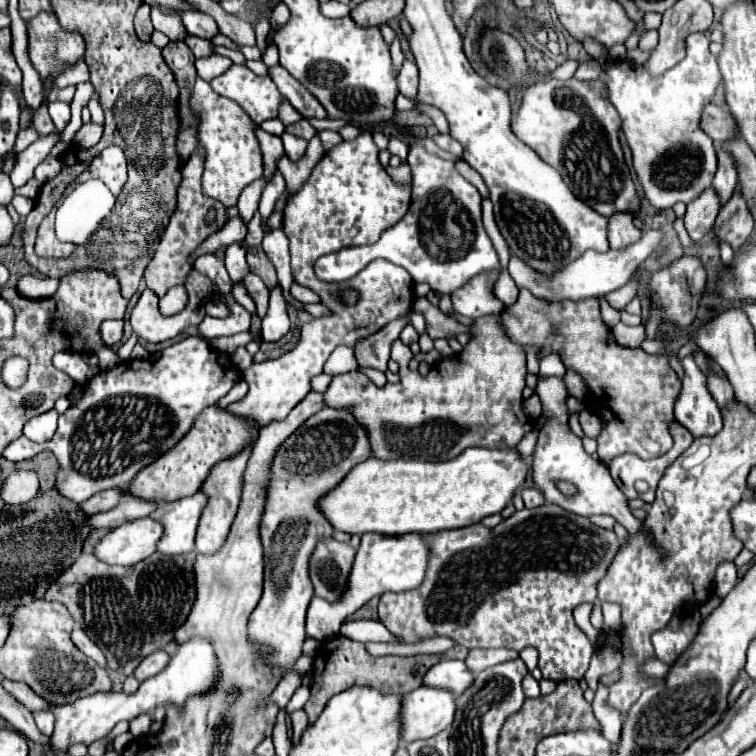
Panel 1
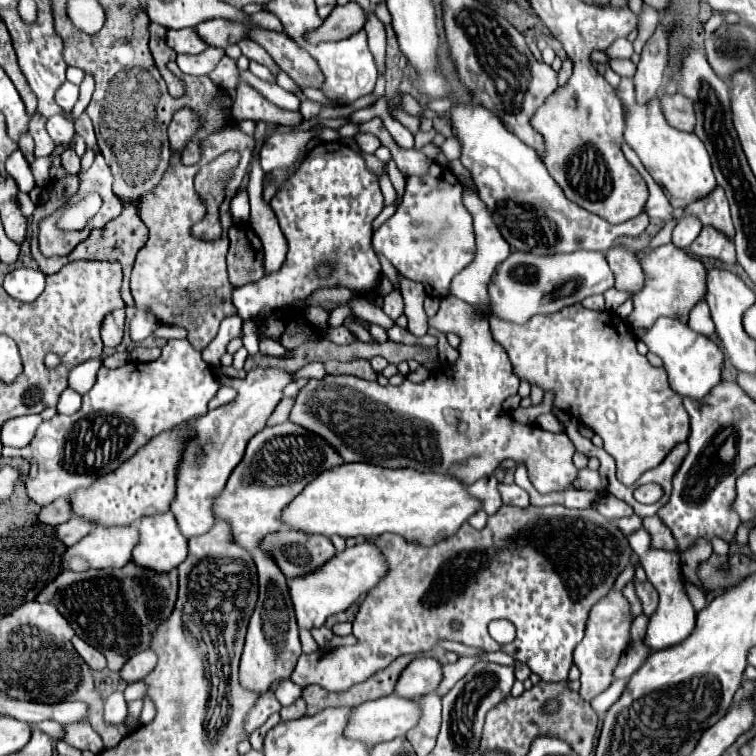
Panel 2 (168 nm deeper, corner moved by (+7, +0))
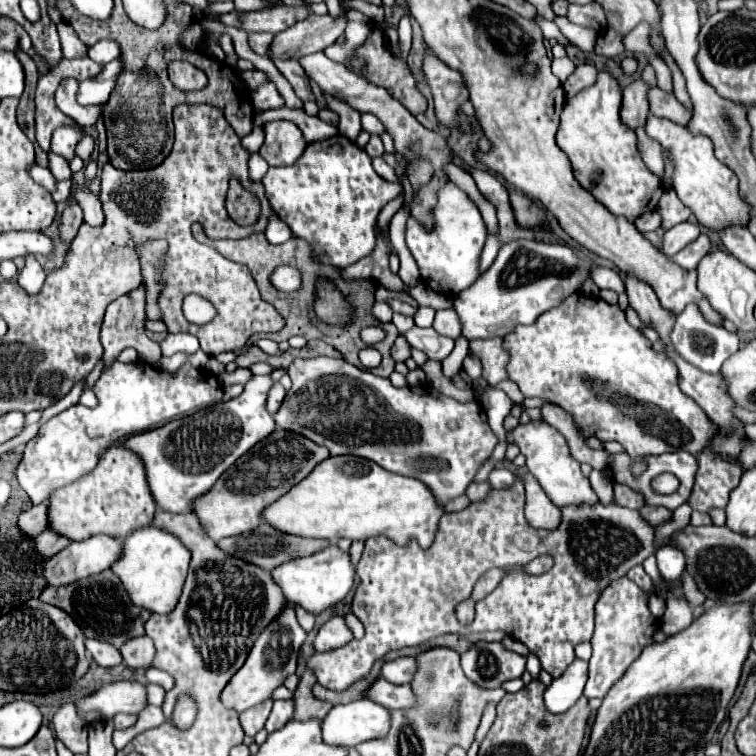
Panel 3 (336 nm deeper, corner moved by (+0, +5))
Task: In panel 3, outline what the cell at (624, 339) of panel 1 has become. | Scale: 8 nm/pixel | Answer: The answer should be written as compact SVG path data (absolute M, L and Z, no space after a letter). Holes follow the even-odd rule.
M688 305L678 317L676 317L676 323L674 323L674 329L670 333L670 341L672 341L672 347L674 351L684 359L688 361L690 365L706 371L706 373L720 373L722 369L722 363L734 355L738 351L738 335L732 333L732 331L726 331L722 325L714 325L710 321L706 321L700 313L700 309L696 305Z

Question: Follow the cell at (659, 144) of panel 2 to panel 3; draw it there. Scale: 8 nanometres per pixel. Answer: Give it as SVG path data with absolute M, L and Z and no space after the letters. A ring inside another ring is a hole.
M654 115L648 117L644 125L650 139L658 141L662 145L662 151L666 159L674 165L672 171L672 187L678 195L678 199L696 215L698 223L718 231L726 225L746 225L748 223L748 205L742 201L738 193L738 179L726 165L722 165L714 157L712 141L706 135L692 135L688 127L676 125L668 119L658 119Z

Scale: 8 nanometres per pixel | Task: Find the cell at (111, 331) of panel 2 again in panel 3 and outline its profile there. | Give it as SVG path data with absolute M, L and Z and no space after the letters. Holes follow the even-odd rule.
M138 287L136 291L124 295L124 297L118 297L116 301L112 301L112 305L106 309L104 323L102 323L102 333L100 333L100 339L102 339L102 345L104 345L104 357L102 357L102 361L106 363L106 367L126 347L136 349L138 356L146 363L154 364L162 359L160 345L152 341L152 339L148 339L146 333L144 333L144 321L146 321L144 299L146 299L146 291L144 291L144 287Z

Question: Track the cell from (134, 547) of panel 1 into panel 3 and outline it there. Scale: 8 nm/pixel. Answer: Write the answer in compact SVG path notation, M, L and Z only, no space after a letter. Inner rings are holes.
M94 535L84 541L70 543L58 555L46 561L44 573L50 585L68 585L88 575L96 575L122 557L124 539L110 535Z

